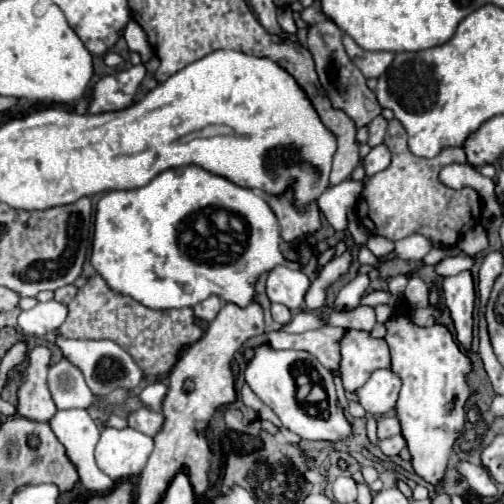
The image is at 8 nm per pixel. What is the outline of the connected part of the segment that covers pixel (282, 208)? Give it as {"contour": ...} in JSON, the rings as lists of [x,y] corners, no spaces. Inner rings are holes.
{"contour":[[[286,192],[284,196],[268,196],[268,202],[280,222],[282,238],[286,242],[296,242],[308,234],[314,234],[320,228],[316,204],[310,204],[306,210],[296,210],[292,206],[290,192]]]}

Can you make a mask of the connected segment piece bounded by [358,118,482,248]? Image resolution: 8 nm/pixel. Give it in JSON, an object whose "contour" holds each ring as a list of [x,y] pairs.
{"contour":[[[396,118],[390,120],[384,144],[392,152],[392,162],[386,170],[374,174],[362,190],[358,204],[358,218],[372,234],[380,234],[388,240],[400,240],[404,236],[422,234],[434,242],[436,248],[448,248],[458,238],[476,226],[482,216],[482,204],[474,188],[450,190],[438,180],[440,168],[448,164],[466,164],[466,154],[458,146],[448,146],[436,158],[418,158],[408,150],[406,128]]]}

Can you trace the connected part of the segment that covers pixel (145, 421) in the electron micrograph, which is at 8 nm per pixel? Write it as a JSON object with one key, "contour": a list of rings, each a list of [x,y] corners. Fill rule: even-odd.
{"contour":[[[140,408],[140,410],[134,410],[128,414],[130,428],[134,428],[142,434],[148,434],[148,436],[154,436],[162,428],[162,422],[164,422],[164,416],[150,408]]]}

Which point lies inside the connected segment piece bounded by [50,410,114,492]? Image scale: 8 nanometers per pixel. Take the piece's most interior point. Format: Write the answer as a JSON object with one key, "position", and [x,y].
{"position":[78,433]}

